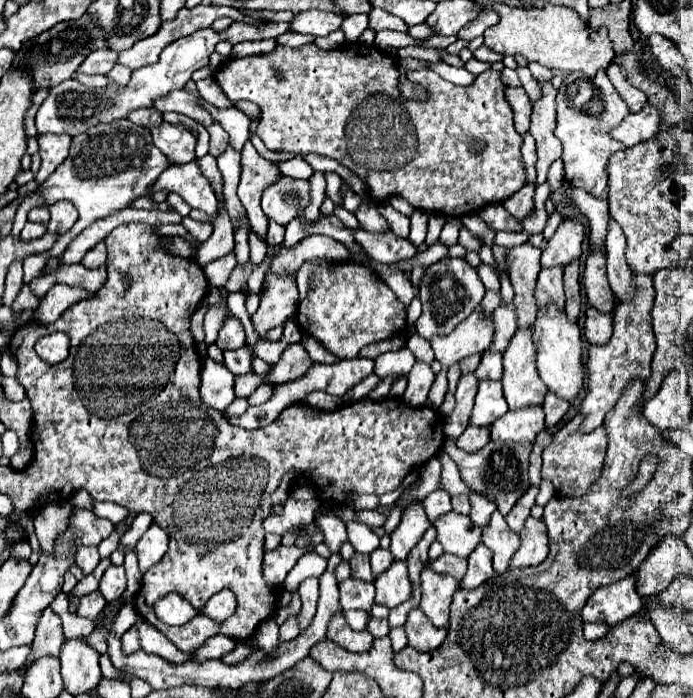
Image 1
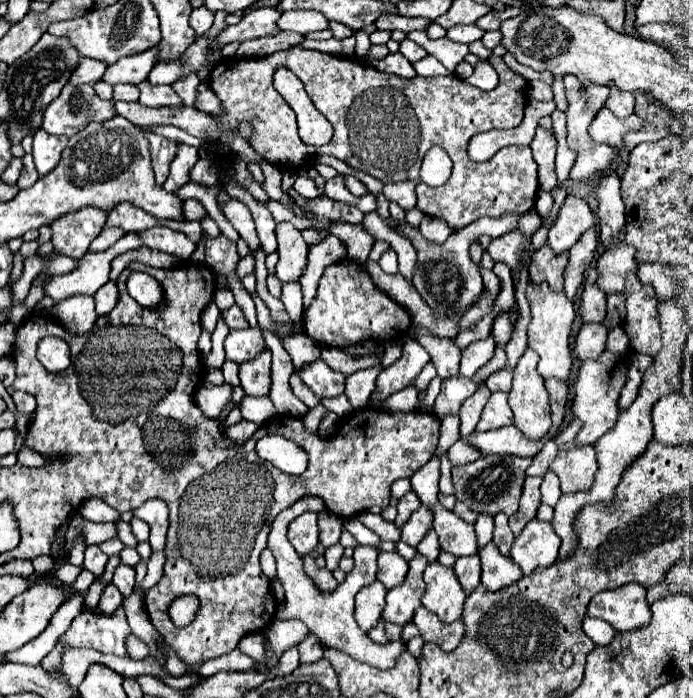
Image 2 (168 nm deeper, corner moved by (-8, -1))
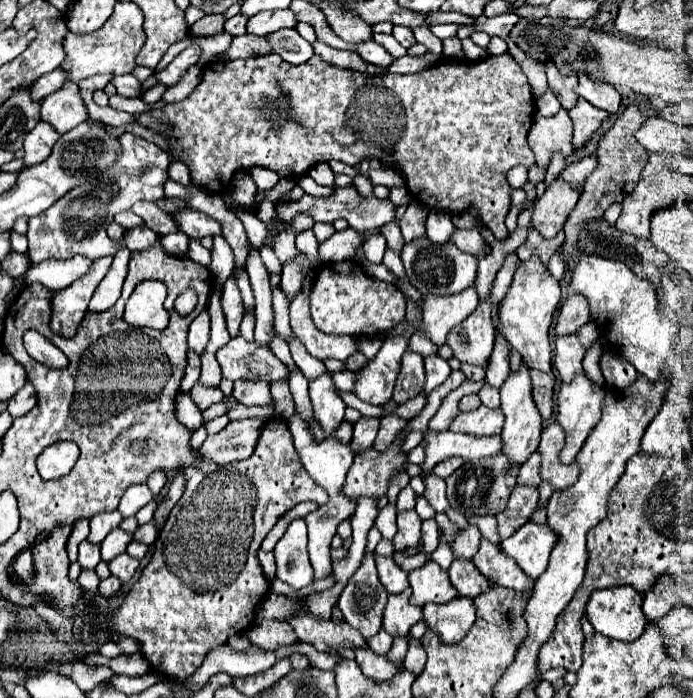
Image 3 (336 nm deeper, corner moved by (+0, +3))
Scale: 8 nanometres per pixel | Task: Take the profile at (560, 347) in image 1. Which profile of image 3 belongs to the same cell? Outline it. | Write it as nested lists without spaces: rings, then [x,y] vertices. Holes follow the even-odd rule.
[[[533,256],[533,260],[527,260],[525,264],[519,264],[513,276],[513,284],[509,286],[509,292],[505,296],[505,302],[501,302],[499,306],[499,316],[501,316],[505,338],[523,356],[529,368],[551,372],[553,348],[549,342],[549,328],[559,298],[561,298],[561,290],[557,280],[553,280],[551,272],[541,264],[541,260],[537,260],[537,256]]]

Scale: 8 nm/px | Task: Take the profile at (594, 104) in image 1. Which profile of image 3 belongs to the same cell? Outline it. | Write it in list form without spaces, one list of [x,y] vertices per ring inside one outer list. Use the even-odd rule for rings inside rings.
[[[549,62],[545,68],[547,68],[549,86],[553,88],[557,100],[561,102],[561,106],[567,108],[567,110],[575,108],[575,106],[577,106],[577,100],[579,100],[579,96],[575,94],[577,76],[563,76],[563,74],[555,68],[555,64],[551,64],[551,62]]]

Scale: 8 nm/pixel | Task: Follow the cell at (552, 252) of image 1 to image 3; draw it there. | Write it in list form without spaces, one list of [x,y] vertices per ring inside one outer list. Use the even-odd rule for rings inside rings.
[[[557,178],[545,194],[535,202],[533,212],[533,228],[545,236],[553,238],[557,232],[563,230],[563,224],[569,216],[569,212],[575,208],[579,200],[579,194],[575,188],[571,188],[563,178]]]

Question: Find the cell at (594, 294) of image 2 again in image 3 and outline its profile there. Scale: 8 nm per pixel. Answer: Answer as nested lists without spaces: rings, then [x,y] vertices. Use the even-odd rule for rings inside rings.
[[[581,294],[569,296],[565,300],[565,304],[561,306],[561,314],[555,324],[557,336],[559,334],[575,334],[589,320],[591,320],[591,310],[589,310],[589,302],[585,300],[585,296],[581,296]]]

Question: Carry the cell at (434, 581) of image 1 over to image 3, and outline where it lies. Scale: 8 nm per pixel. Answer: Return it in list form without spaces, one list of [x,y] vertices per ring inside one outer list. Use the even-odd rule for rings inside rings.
[[[429,560],[425,566],[409,572],[409,584],[413,588],[411,604],[423,606],[427,602],[433,604],[445,604],[457,596],[449,574],[433,560]]]

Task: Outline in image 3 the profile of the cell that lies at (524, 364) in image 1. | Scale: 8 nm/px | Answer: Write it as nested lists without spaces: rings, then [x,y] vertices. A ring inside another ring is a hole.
[[[521,364],[521,368],[517,372],[509,372],[507,380],[503,382],[503,386],[501,386],[501,410],[505,414],[505,426],[501,430],[501,438],[505,444],[503,450],[511,462],[523,464],[527,460],[527,456],[537,450],[539,434],[543,430],[543,418],[537,412],[537,406],[533,402],[531,376],[529,376],[529,368],[525,364]]]

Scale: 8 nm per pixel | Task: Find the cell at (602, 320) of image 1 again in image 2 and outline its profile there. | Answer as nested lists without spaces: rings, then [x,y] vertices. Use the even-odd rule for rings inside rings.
[[[585,324],[577,334],[577,340],[573,344],[573,354],[579,360],[599,358],[599,354],[605,350],[607,334],[609,330],[605,328],[605,324]]]

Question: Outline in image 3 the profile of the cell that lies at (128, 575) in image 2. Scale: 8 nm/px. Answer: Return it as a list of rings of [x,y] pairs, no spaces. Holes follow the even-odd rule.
[[[121,554],[121,556],[117,556],[117,558],[109,564],[109,570],[111,570],[111,576],[119,578],[119,580],[125,584],[125,582],[129,582],[129,580],[133,578],[137,566],[139,566],[139,560],[135,560],[135,558],[127,556],[127,554]]]

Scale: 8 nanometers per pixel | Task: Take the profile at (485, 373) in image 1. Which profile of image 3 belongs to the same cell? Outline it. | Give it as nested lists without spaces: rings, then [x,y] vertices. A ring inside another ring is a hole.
[[[485,384],[485,386],[479,390],[479,398],[481,398],[481,402],[483,402],[485,406],[489,406],[489,408],[497,408],[497,406],[499,406],[499,390],[493,388],[493,386],[489,386],[489,384]]]

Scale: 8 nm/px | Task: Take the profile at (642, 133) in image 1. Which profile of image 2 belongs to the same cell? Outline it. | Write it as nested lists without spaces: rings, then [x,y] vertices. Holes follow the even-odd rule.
[[[601,108],[601,112],[597,112],[593,124],[589,126],[589,136],[597,144],[609,144],[613,148],[621,148],[623,136],[627,134],[627,130],[639,130],[641,124],[645,124],[645,122],[641,118],[637,118],[635,114],[629,118],[617,118],[607,108]]]

